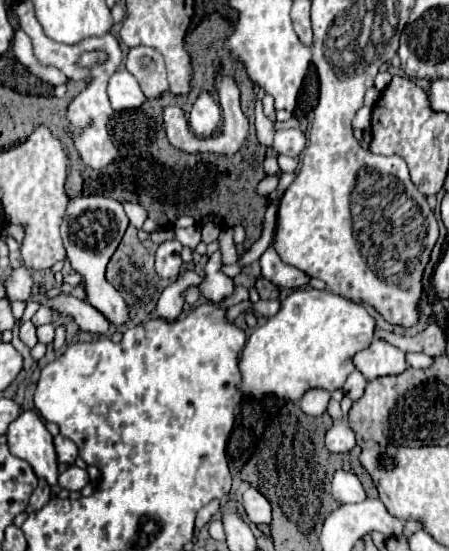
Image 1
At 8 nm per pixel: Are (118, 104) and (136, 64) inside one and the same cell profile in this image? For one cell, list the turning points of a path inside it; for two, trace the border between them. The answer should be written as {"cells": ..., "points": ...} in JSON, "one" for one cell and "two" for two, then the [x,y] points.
{"cells":"two","points":[[123,67],[126,68],[131,74],[133,74],[135,78],[137,78],[141,90],[143,91],[143,94],[145,94],[145,96],[148,99]]}

